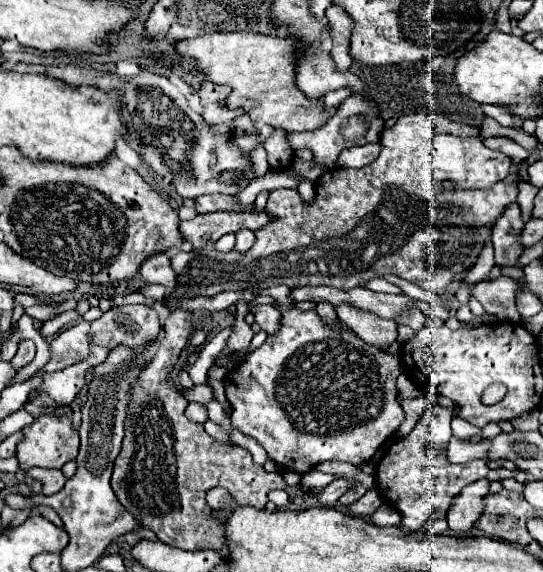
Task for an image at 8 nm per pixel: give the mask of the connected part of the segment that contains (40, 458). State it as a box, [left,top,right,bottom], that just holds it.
[16,393,78,471]

